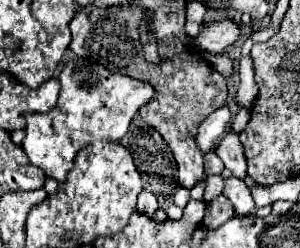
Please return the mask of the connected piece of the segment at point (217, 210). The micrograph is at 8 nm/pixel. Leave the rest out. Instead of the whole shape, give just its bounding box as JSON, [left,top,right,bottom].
[202,194,234,228]

